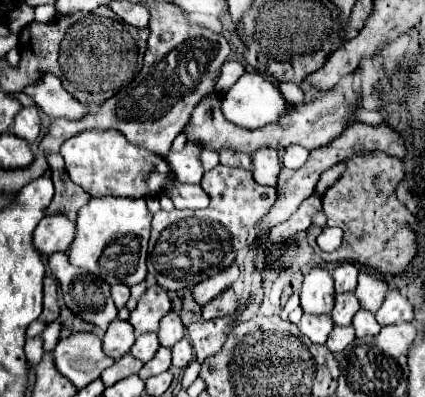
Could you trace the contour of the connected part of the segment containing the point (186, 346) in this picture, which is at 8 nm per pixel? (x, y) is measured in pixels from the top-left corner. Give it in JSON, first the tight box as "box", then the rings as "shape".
{"box":[172,339,192,369],"shape":[[[180,339],[172,347],[172,365],[178,369],[184,369],[192,361],[192,345],[188,339]]]}

